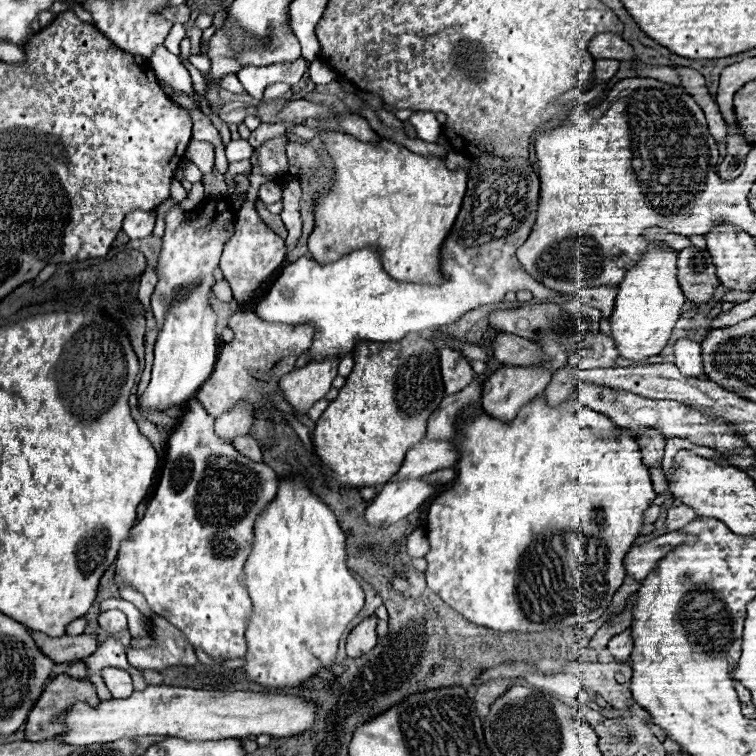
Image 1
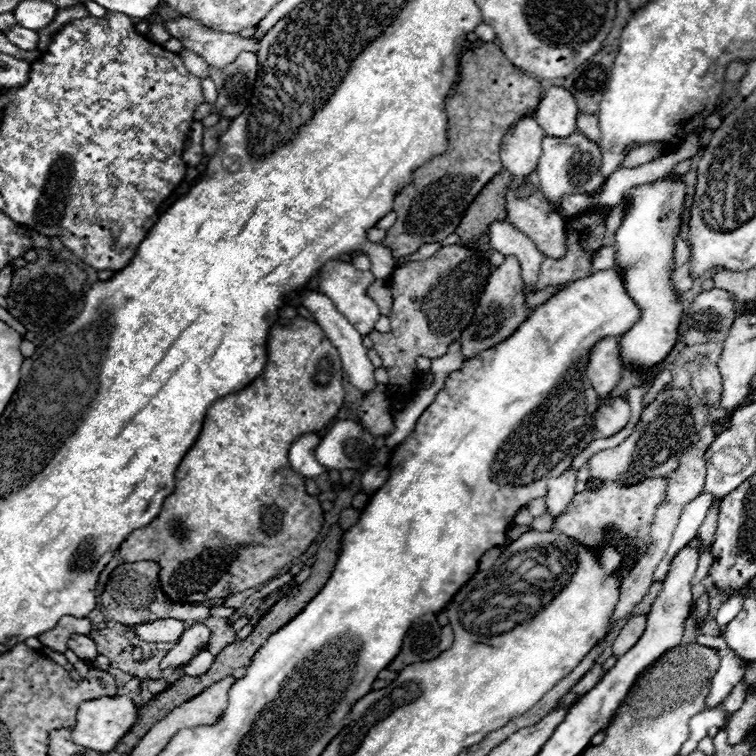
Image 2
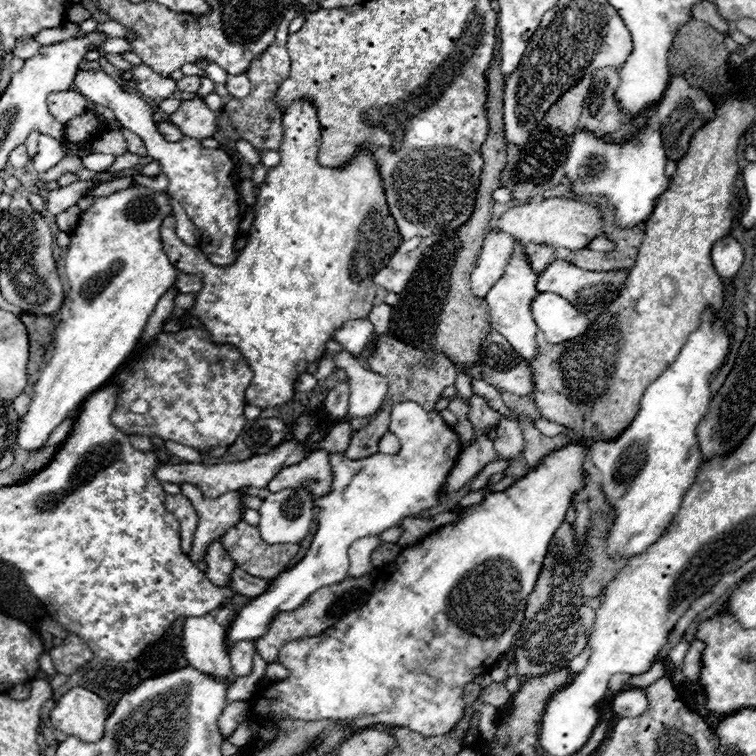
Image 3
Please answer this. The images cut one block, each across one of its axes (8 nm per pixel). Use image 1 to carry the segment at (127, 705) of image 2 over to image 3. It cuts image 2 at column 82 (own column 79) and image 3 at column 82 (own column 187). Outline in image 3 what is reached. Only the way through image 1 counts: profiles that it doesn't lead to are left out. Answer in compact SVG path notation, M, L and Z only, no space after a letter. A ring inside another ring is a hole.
M72 688L62 694L50 712L50 722L56 730L84 742L98 742L102 738L106 718L108 706L86 688Z

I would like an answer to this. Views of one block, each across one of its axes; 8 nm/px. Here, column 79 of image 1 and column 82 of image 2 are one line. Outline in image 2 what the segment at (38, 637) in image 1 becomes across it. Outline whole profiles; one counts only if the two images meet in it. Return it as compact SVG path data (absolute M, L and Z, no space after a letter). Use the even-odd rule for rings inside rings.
M76 634L68 640L68 650L72 650L80 660L92 660L98 654L94 640L82 638L80 634Z

